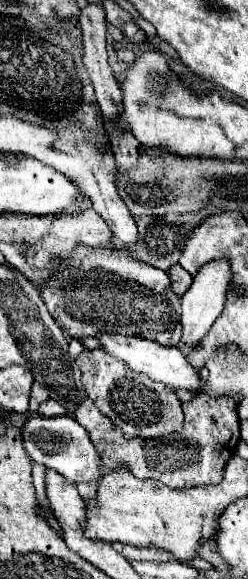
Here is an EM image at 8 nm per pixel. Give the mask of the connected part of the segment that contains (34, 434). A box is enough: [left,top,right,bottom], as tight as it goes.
[19,413,101,483]

